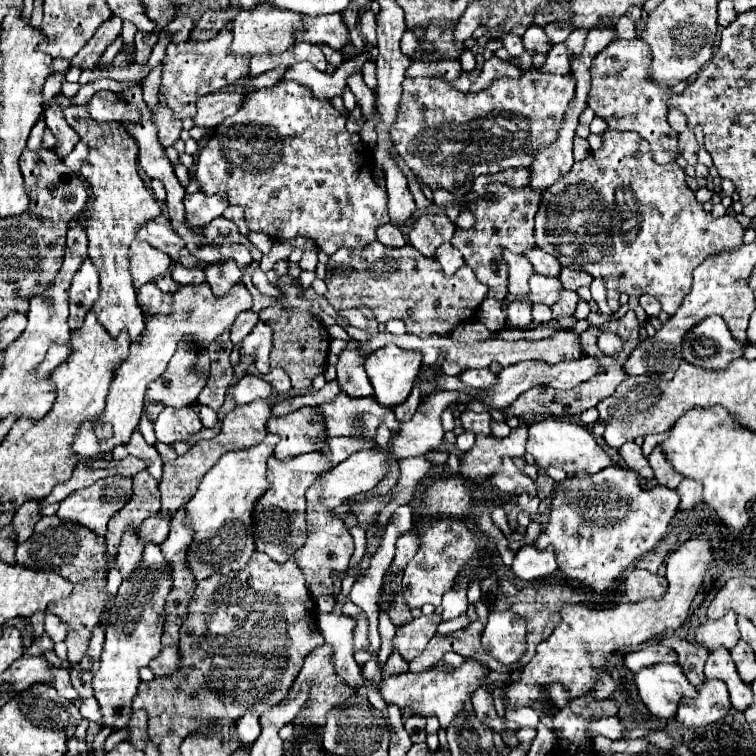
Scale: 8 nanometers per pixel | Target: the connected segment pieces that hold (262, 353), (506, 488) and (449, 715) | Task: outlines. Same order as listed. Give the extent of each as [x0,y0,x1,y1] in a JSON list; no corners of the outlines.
[[240,322,272,374],[488,458,536,494],[380,662,488,728]]

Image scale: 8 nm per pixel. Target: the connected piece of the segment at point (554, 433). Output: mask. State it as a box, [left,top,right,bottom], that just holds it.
[528,418,612,474]

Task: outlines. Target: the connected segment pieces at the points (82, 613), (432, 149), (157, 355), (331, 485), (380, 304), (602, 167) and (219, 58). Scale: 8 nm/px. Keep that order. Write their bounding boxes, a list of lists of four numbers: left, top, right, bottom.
[[16,516,106,664],[392,70,576,192],[72,282,252,458],[324,448,388,508],[324,240,488,338],[534,128,744,316],[162,26,250,120]]

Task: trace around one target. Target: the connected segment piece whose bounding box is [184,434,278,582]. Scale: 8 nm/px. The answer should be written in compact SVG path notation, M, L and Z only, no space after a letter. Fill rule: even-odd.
M268 434L256 446L224 454L224 458L220 458L216 462L216 466L202 478L202 482L198 486L198 492L186 504L184 524L194 530L194 540L192 540L192 544L188 546L188 552L186 552L186 566L192 570L196 582L208 578L216 570L218 570L218 574L228 574L228 572L238 572L248 564L248 560L254 552L252 516L250 514L252 514L254 502L266 492L266 460L272 456L276 442L278 442L276 434Z

